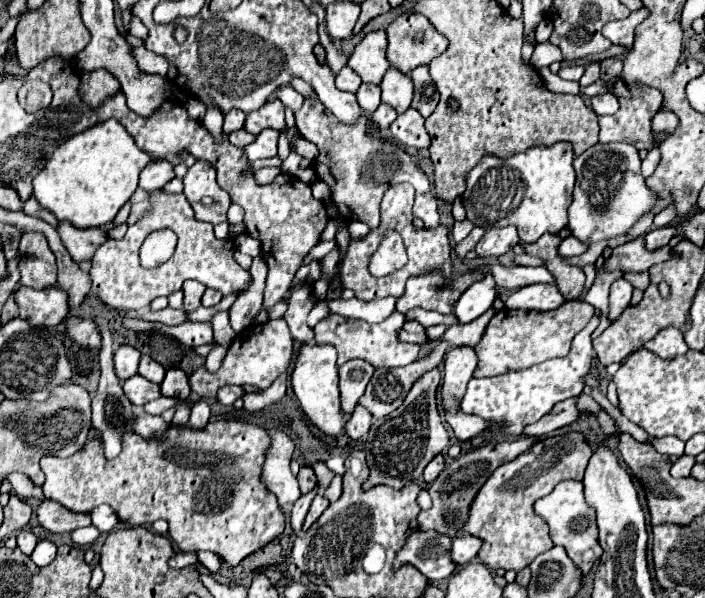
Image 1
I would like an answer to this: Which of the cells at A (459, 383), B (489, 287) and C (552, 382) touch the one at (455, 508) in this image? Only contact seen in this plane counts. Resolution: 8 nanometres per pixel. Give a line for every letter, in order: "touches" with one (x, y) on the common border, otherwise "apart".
A: apart
B: apart
C: touches (508, 438)

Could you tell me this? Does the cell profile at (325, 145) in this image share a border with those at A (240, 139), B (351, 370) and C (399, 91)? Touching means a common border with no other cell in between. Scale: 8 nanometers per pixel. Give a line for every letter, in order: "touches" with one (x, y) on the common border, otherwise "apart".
A: apart
B: apart
C: apart

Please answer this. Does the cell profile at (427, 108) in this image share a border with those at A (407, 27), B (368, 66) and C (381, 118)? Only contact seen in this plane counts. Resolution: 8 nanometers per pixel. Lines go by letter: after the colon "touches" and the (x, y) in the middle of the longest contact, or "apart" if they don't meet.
A: touches (417, 66)
B: apart
C: apart

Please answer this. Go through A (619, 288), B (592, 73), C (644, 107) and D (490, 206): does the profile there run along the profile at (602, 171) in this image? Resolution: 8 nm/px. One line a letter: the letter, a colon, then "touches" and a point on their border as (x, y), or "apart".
A: apart
B: apart
C: touches (620, 142)
D: touches (572, 190)

